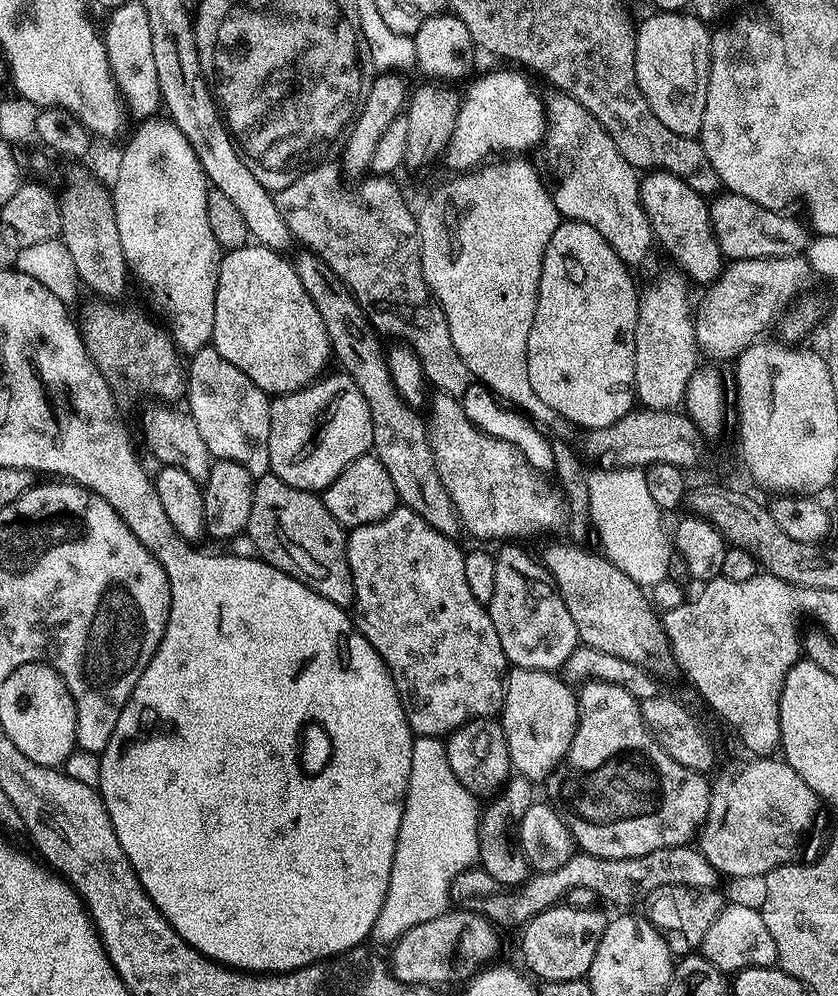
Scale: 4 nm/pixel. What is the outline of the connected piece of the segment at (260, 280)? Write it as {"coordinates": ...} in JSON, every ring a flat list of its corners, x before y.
{"coordinates":[[249,242,242,248,227,249,220,257,218,290,214,298,214,334,212,335,211,347,216,348,218,354,222,354,222,358,226,358,226,362,238,366,238,370,242,370,242,374,246,374,250,378,250,382,254,382,254,386,258,386,269,394,287,394,297,392,300,388,307,388,327,369,324,367,327,366,328,360,330,364,332,356,332,347,328,341,326,326,322,326,322,314,318,314,318,306,314,306,314,302,310,302,310,294,306,294,306,286,302,286,302,278,298,278,295,263,291,259,288,261,288,258,287,255,264,248,255,242]]}

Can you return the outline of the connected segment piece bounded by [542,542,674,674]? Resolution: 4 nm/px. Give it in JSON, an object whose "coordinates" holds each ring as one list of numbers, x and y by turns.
{"coordinates":[[579,543,548,544,544,548,542,563,548,569,549,577,556,585,562,602,566,602,566,610,570,610,570,618,574,618,574,626,580,635,580,644,602,650,606,654,614,654,614,658,626,658,626,662,642,665,649,671,661,674,673,667,672,650,668,647,668,635,664,633,664,625,657,609,654,607,649,593,640,587,634,578,626,578,614,562,610,562,599,551,587,552]]}

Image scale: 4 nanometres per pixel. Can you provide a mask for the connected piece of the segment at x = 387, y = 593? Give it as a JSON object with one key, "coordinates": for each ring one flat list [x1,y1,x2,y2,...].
{"coordinates":[[403,506,378,522,348,532,348,561,356,595,350,605,354,627,378,650,416,736,444,738,470,720,499,717,504,707,504,681,510,665,487,607,474,598,466,582,464,552,456,543]]}

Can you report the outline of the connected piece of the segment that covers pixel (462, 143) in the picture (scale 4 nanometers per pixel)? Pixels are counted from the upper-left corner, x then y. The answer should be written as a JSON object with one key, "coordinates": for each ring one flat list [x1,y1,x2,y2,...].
{"coordinates":[[512,70,516,72,488,72,485,76,480,76,476,81,473,82,472,85,468,88,468,93,465,91,463,93,462,99,460,101,460,109,458,110,458,118,454,122,454,134,450,134,450,142,448,143,447,150,442,155,443,163,448,163,450,167,453,168,453,173,463,174,466,172,471,172,483,165,485,162,491,161,493,159,492,156,495,152,504,152,500,154,524,154,524,151,527,148,532,148,541,143,545,139,546,136,546,104,545,101,540,101,540,96,538,93,532,89,532,84,527,80,529,77,525,75,523,71,520,70]]}

